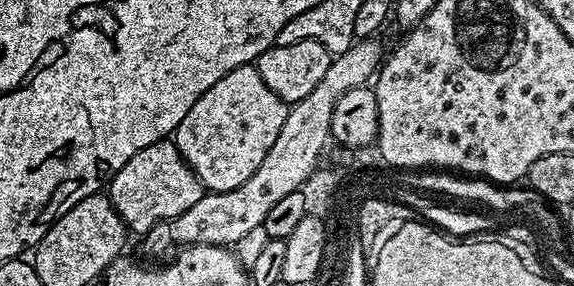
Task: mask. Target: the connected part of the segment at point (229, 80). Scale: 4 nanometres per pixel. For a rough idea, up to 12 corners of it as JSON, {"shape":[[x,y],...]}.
{"shape":[[255,66],[225,73],[175,126],[208,192],[237,189],[288,104]]}

